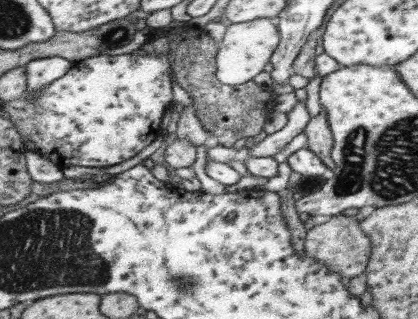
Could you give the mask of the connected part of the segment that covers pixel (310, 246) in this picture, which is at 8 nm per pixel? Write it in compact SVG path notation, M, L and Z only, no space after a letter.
M338 214L319 220L306 232L304 253L316 262L321 262L327 270L340 275L342 282L348 282L365 269L370 256L370 239L360 231L357 220Z

